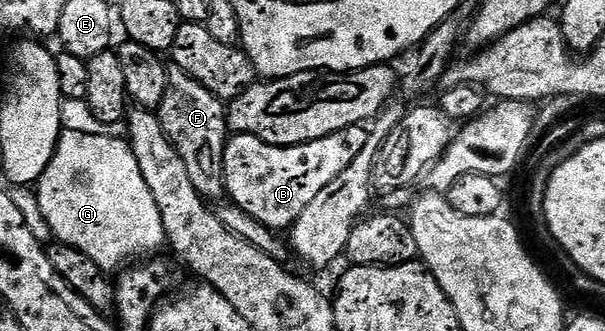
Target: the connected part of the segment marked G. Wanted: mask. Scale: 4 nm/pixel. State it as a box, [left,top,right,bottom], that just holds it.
[37,129,167,275]

